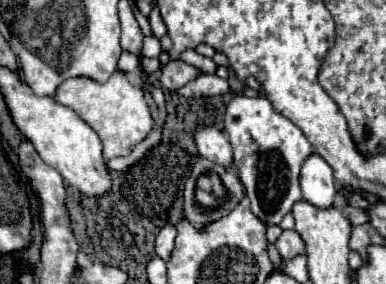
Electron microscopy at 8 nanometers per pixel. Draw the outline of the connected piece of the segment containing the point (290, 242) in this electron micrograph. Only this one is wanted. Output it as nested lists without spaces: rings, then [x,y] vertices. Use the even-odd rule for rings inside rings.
[[[282,231],[282,235],[276,241],[276,249],[284,259],[292,259],[304,253],[304,241],[296,231]]]

